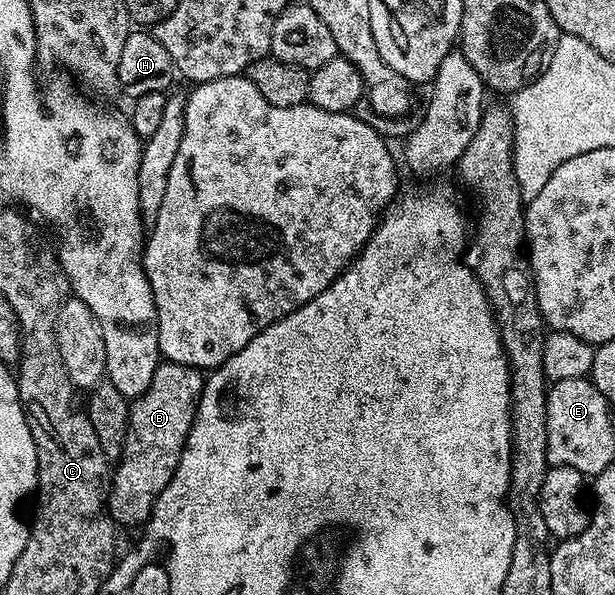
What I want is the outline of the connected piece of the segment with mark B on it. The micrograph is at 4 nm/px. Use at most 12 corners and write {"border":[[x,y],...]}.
{"border":[[163,361],[130,402],[107,508],[143,527],[177,471],[205,377]]}

